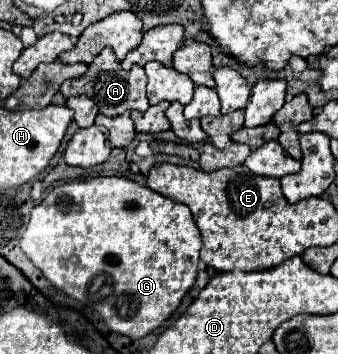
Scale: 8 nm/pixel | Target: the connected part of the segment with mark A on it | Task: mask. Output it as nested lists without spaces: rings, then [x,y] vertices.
[[[102,51],[90,65],[88,65],[88,71],[80,77],[80,79],[72,79],[72,81],[66,81],[60,91],[64,97],[70,97],[70,95],[86,95],[90,97],[102,115],[110,115],[110,117],[116,117],[116,115],[122,115],[126,111],[146,111],[148,109],[148,97],[146,97],[146,73],[142,67],[132,67],[132,71],[124,71],[120,67],[120,63],[116,63],[116,57],[112,55],[112,51]]]

